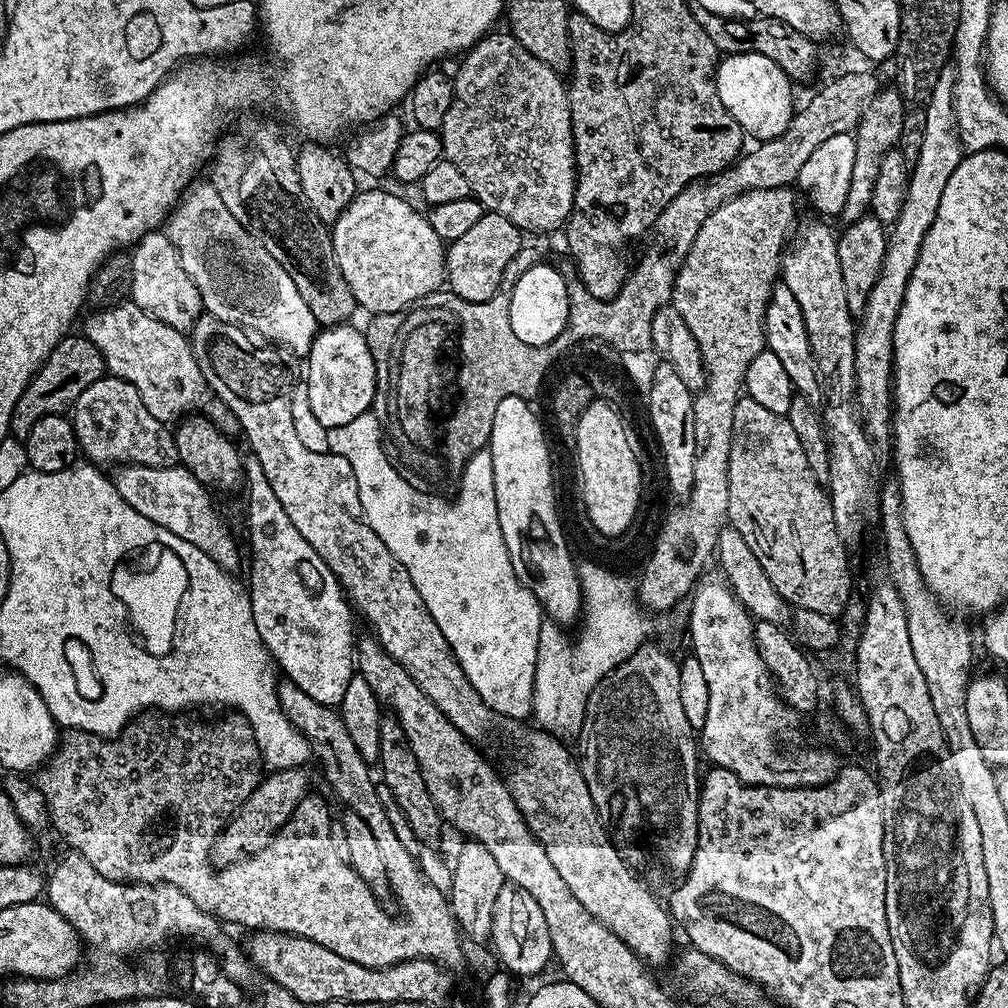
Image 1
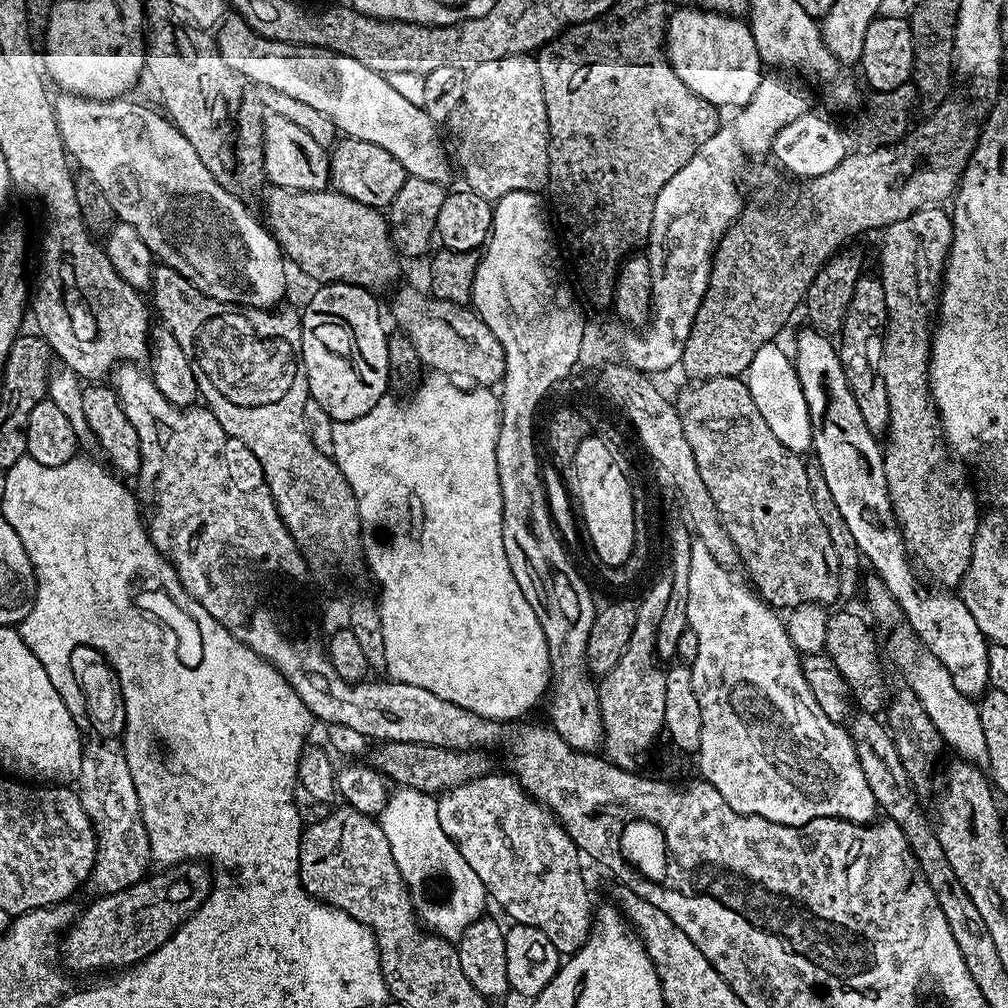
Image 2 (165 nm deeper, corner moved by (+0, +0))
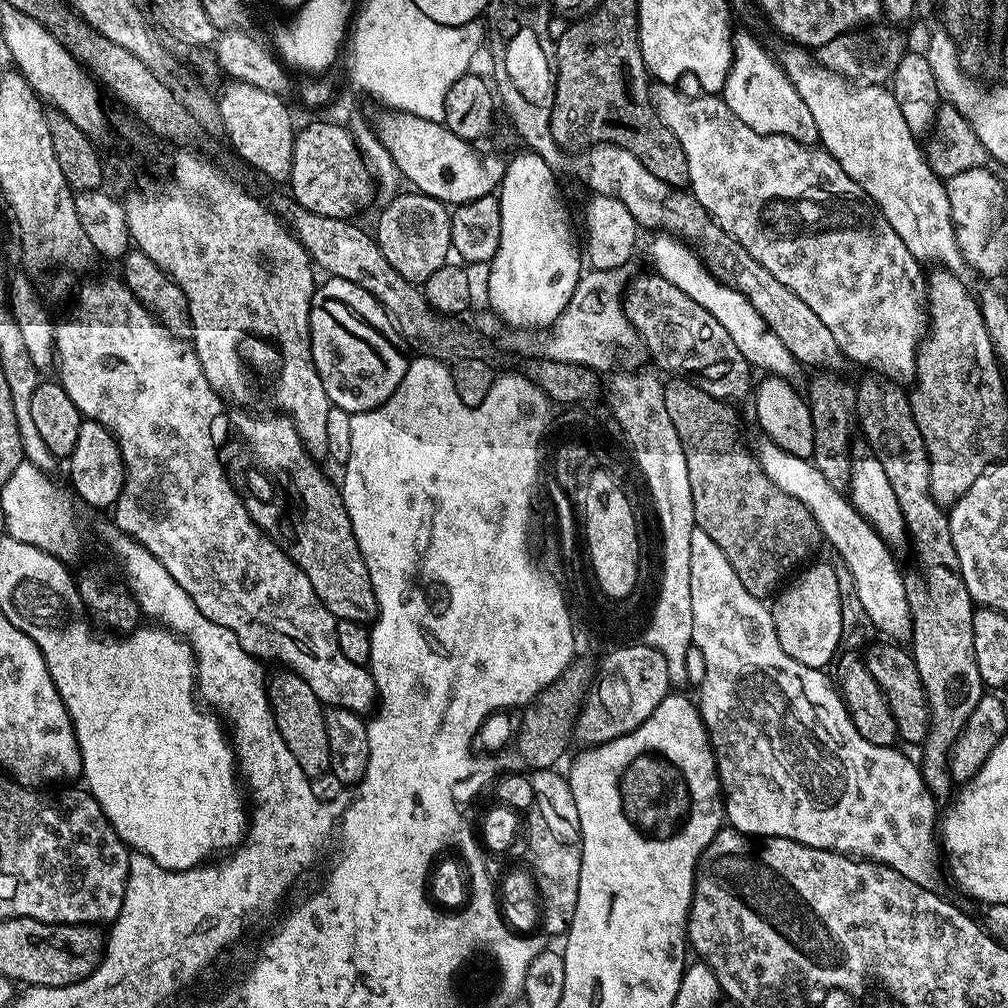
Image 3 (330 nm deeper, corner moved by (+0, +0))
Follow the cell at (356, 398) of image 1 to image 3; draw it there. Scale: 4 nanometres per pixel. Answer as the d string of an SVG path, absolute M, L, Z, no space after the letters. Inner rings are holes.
M337 276L325 279L312 294L310 306L310 334L312 335L312 353L318 378L326 389L328 401L332 407L341 408L353 414L378 408L389 396L392 396L402 382L408 369L409 353L404 353L406 341L400 335L400 329L392 323L392 317L374 297L362 286L354 286Z

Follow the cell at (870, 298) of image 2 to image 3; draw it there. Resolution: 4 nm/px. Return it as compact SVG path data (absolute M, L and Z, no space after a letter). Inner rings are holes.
M868 374L864 381L857 383L856 387L856 413L855 419L858 421L858 428L864 431L864 436L868 439L867 447L870 449L872 455L878 458L878 462L882 462L882 470L886 470L886 478L890 478L890 486L894 486L894 498L898 498L898 506L902 506L902 518L904 519L904 526L906 529L907 539L912 540L912 548L916 551L916 560L920 563L920 576L921 580L907 581L908 586L908 605L912 611L912 630L910 633L910 651L914 662L918 666L918 674L922 678L922 684L926 690L928 698L928 709L930 710L930 726L928 727L928 736L922 745L924 751L924 764L922 760L922 771L924 773L924 785L927 786L928 791L932 793L933 797L941 798L940 796L947 797L953 791L954 781L951 773L948 772L948 756L952 752L954 742L958 738L958 734L966 726L966 718L970 718L970 714L974 714L974 706L978 706L978 702L986 695L986 685L982 674L978 674L978 662L974 658L974 618L972 617L974 605L970 598L970 590L966 590L966 582L962 582L962 570L958 566L958 550L954 550L954 538L950 538L950 526L948 525L948 518L945 509L936 501L932 496L930 490L930 462L928 461L928 451L924 445L922 434L918 430L918 422L914 422L914 414L912 413L912 401L909 393L904 392L897 381L892 380L883 374Z

